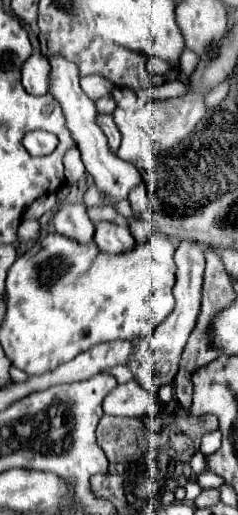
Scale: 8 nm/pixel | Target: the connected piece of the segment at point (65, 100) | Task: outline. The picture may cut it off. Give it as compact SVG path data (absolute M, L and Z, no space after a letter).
M52 56L52 58L50 58L50 66L52 66L52 86L50 86L50 94L60 102L62 110L64 110L66 126L68 126L68 130L72 132L72 138L74 138L74 142L76 142L80 154L82 154L82 162L84 162L84 166L86 166L86 172L92 174L96 186L98 186L112 202L118 202L118 200L128 198L128 192L130 192L130 190L140 182L140 178L142 178L140 172L138 172L132 164L120 160L116 154L110 152L110 148L108 148L108 144L106 144L106 136L104 136L104 132L100 130L100 126L96 124L98 110L96 110L96 106L94 106L94 101L90 100L90 98L84 94L84 90L80 88L78 68L76 68L72 62L68 62L68 60L60 58L60 56Z

